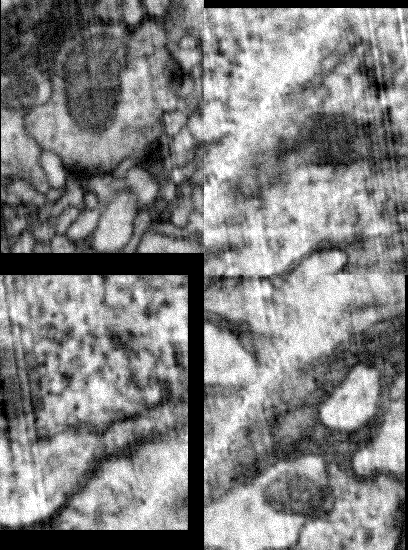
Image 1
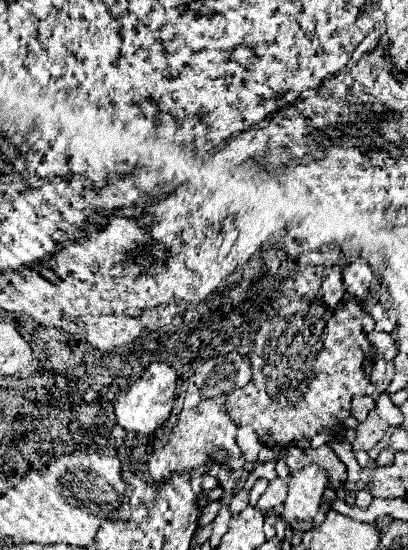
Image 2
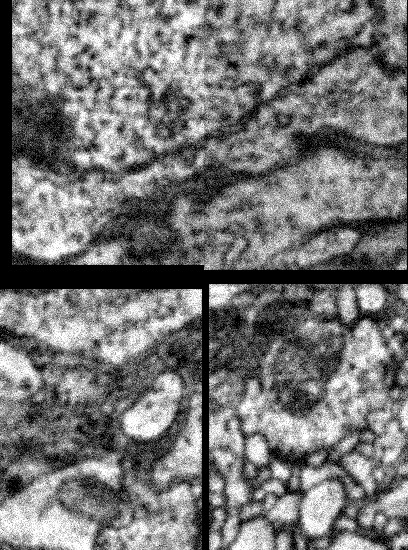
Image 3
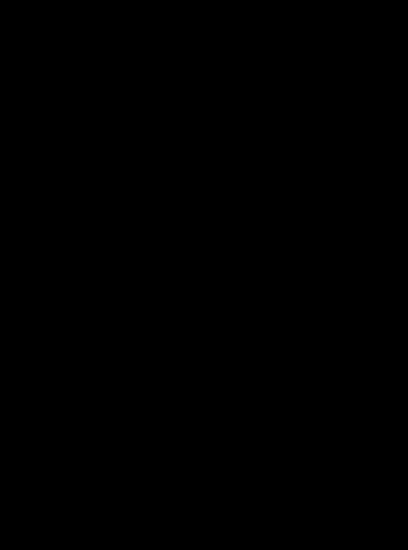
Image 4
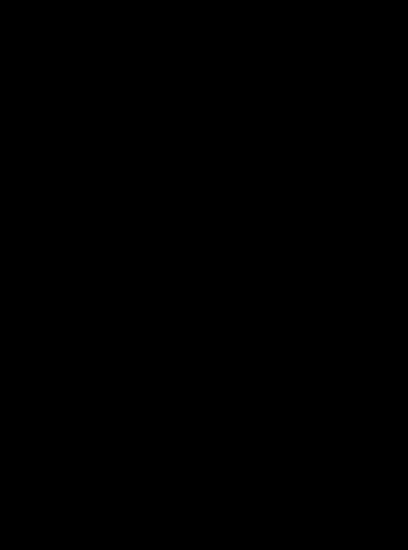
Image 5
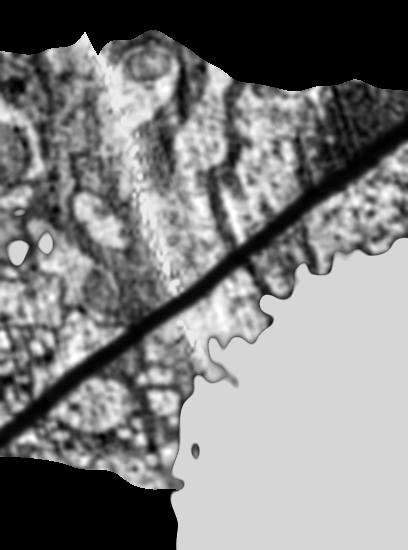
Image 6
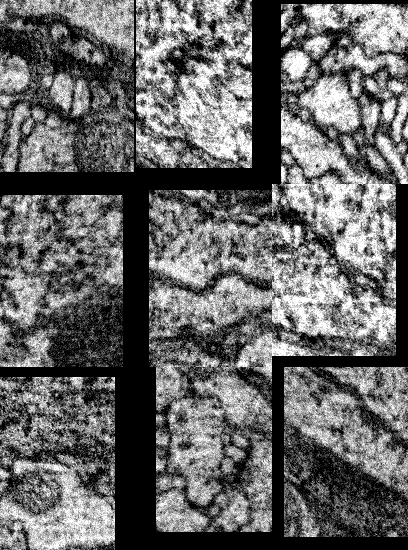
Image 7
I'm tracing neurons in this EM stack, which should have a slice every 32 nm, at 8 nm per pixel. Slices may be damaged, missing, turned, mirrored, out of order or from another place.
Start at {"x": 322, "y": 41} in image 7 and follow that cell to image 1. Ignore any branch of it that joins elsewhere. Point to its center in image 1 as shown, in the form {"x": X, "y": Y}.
{"x": 172, "y": 121}

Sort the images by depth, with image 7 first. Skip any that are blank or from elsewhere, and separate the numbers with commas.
7, 6, 3, 2, 1

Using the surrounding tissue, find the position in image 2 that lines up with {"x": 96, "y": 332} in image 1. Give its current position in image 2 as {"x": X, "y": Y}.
{"x": 114, "y": 96}

